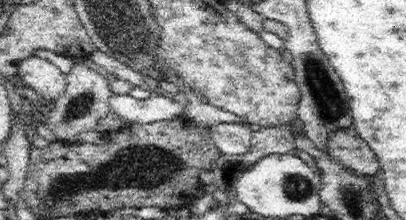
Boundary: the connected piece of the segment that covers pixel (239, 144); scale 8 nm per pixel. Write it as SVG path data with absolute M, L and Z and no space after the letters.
M219 123L211 127L211 137L222 154L241 155L249 151L253 132L247 123Z

